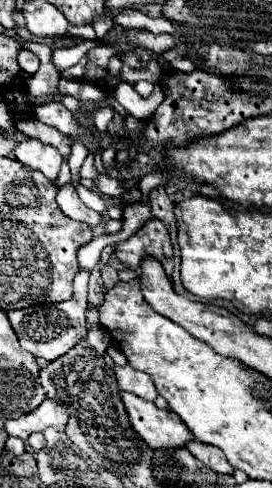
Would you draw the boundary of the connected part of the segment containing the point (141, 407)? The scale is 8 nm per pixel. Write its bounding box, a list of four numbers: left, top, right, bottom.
[121,391,193,449]

